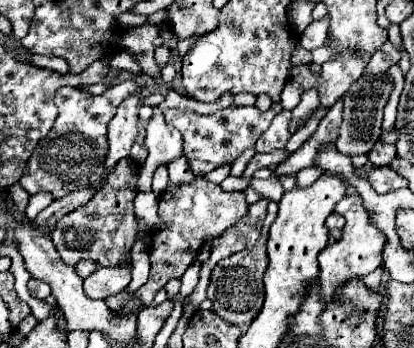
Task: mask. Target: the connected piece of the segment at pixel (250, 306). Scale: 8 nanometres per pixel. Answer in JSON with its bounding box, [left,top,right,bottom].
[207,202,277,326]

